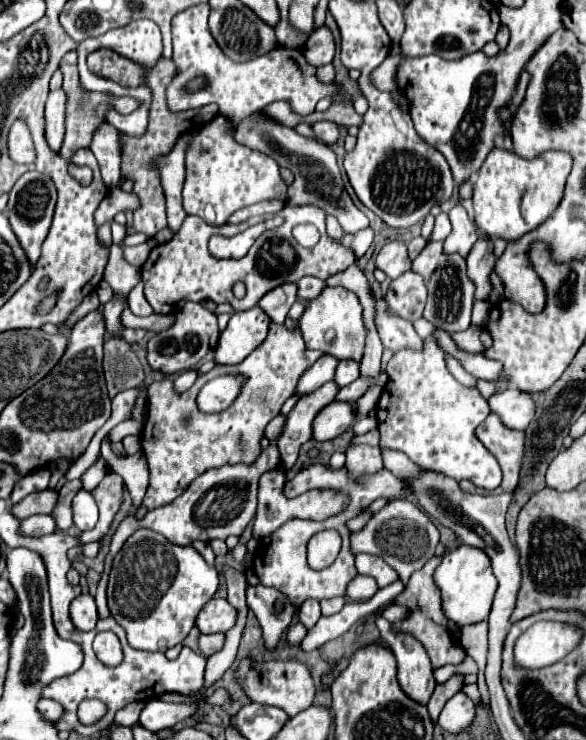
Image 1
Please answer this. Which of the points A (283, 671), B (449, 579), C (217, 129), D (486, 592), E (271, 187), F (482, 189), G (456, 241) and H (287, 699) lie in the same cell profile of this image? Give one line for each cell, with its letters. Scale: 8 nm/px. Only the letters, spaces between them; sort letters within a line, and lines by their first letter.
A H
B D
C E
F
G

